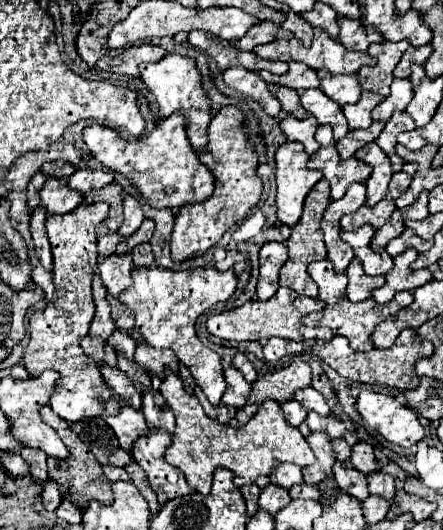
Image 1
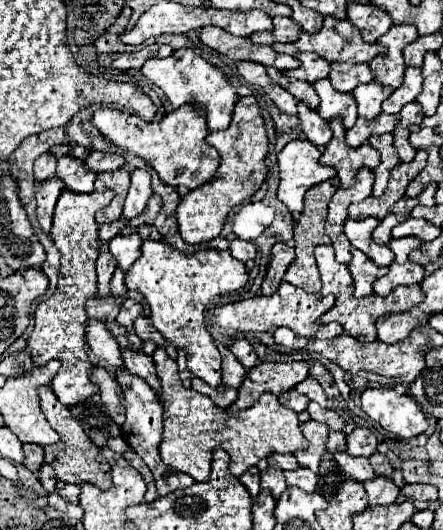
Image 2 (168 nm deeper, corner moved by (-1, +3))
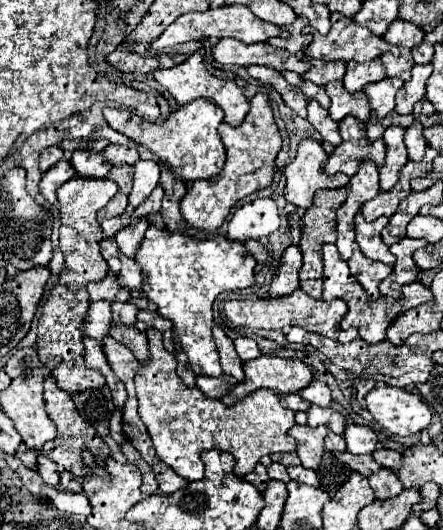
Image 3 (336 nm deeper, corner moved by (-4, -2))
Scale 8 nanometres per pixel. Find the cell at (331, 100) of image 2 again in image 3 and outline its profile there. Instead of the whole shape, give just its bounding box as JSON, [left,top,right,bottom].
[325,81,369,123]

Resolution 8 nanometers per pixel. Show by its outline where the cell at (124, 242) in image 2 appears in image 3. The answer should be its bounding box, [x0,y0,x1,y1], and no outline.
[115,219,149,257]

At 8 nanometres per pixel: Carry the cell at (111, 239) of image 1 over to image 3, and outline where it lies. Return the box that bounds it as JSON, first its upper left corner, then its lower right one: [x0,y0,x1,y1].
[101,217,125,237]

